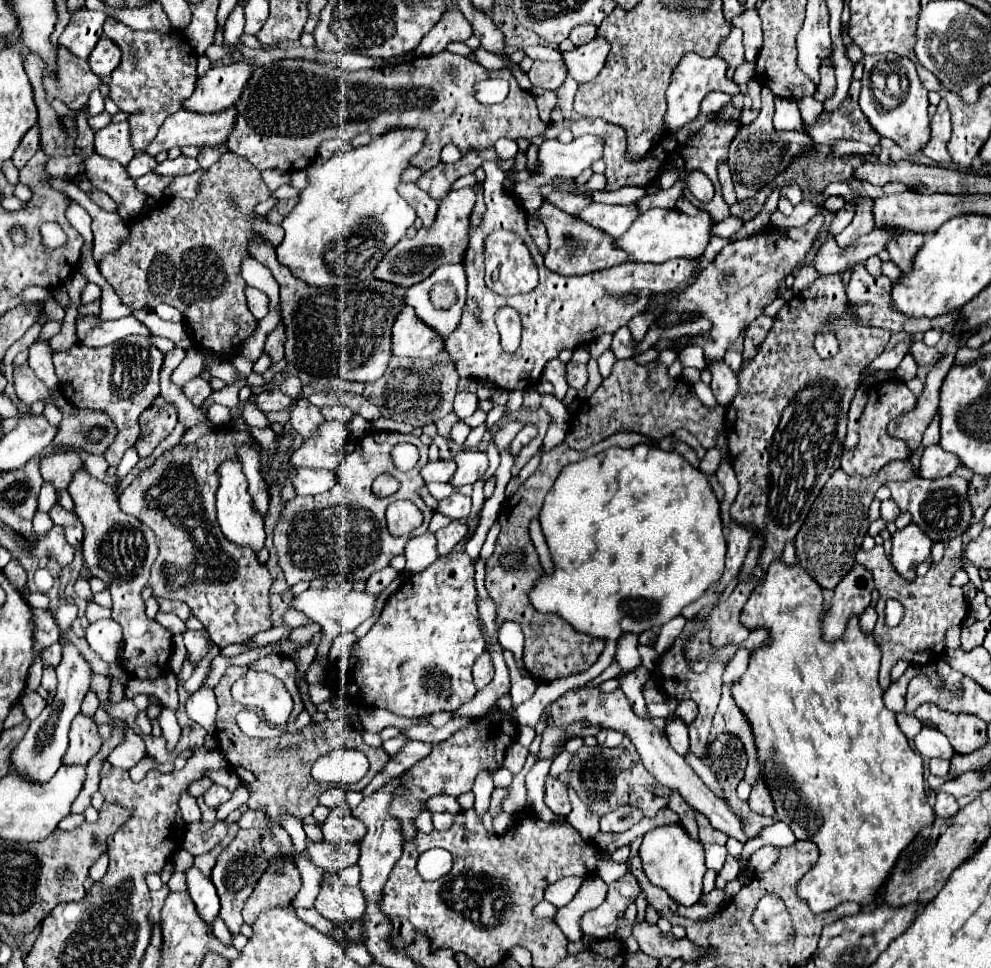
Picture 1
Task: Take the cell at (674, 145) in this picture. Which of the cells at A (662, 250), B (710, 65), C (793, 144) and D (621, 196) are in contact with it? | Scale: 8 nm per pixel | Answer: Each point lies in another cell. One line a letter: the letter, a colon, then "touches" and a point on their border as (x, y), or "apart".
A: touches (709, 216)
B: touches (684, 124)
C: touches (730, 144)
D: touches (623, 187)

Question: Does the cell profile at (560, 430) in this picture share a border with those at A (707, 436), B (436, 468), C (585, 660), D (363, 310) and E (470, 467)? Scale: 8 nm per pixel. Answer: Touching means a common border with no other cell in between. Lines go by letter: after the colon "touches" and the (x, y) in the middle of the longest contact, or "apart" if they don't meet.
A: touches (568, 429)
B: apart
C: touches (552, 446)
D: apart
E: apart

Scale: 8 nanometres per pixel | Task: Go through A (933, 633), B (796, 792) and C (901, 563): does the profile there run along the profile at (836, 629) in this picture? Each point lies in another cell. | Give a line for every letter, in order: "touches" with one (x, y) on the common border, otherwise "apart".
A: touches (868, 571)
B: touches (843, 631)
C: apart

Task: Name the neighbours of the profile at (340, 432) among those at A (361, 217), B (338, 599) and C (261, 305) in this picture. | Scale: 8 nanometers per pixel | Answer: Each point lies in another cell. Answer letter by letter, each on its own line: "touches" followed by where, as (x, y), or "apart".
A: apart
B: apart
C: apart

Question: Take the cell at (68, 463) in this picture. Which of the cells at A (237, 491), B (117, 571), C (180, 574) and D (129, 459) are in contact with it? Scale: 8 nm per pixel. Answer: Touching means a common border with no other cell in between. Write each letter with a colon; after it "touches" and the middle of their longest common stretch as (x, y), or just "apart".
A: apart
B: touches (71, 476)
C: apart
D: apart

